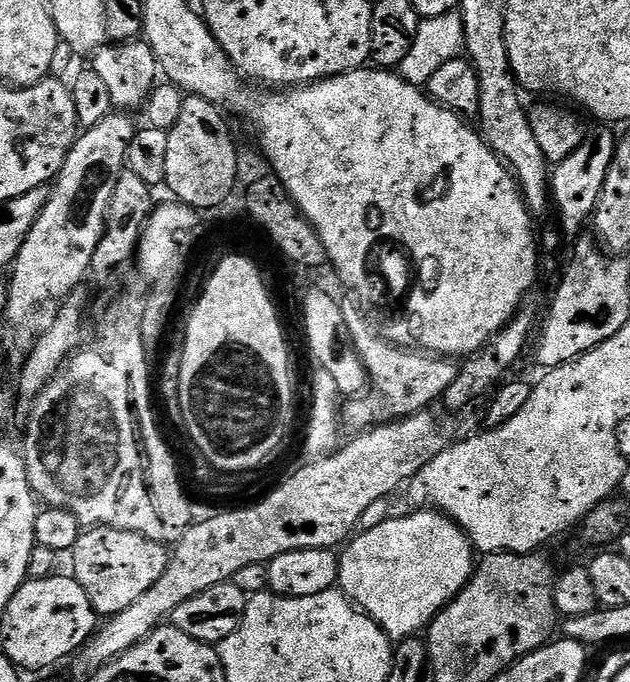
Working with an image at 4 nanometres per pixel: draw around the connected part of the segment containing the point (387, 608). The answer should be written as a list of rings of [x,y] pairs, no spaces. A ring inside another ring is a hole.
[[[412,510],[409,513],[409,516],[393,515],[378,526],[363,529],[359,534],[353,535],[338,556],[339,591],[360,611],[378,622],[380,629],[393,642],[423,633],[440,613],[441,608],[449,604],[468,585],[468,579],[474,571],[472,543],[451,518],[435,510]]]

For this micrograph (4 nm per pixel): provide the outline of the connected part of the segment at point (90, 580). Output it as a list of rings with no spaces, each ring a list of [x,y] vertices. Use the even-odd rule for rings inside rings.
[[[92,526],[81,531],[76,544],[71,548],[70,572],[80,583],[82,590],[86,590],[97,617],[111,618],[126,610],[130,602],[138,602],[138,598],[142,598],[142,594],[146,594],[146,590],[150,590],[150,586],[154,586],[154,582],[162,578],[162,570],[166,570],[169,555],[169,549],[165,545],[142,534]]]

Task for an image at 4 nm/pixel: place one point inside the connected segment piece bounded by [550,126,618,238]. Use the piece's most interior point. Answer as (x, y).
(575, 183)

